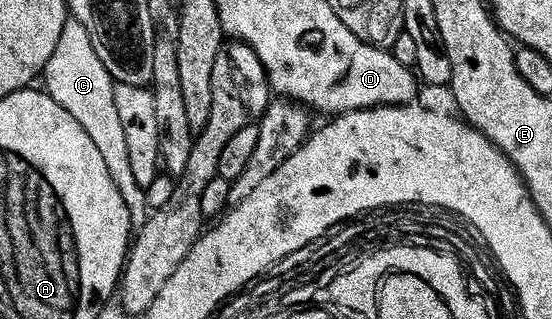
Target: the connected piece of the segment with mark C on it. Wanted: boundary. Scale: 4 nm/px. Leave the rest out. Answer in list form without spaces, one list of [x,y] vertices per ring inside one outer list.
[[[66,28],[62,32],[57,46],[45,61],[44,78],[45,93],[51,96],[51,100],[55,100],[55,104],[59,104],[59,108],[75,116],[75,121],[83,127],[83,132],[87,132],[95,148],[99,148],[103,164],[107,164],[107,172],[111,180],[115,180],[115,188],[119,188],[119,194],[126,200],[140,199],[143,187],[131,173],[131,166],[127,161],[127,144],[123,137],[123,124],[119,121],[119,112],[115,112],[113,103],[115,83],[107,68],[103,68],[103,60],[95,56],[95,48],[91,48],[91,40],[83,28]]]

